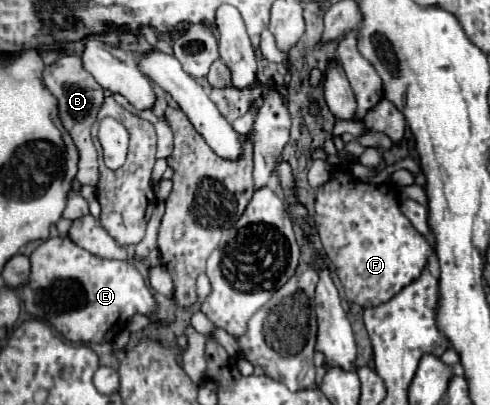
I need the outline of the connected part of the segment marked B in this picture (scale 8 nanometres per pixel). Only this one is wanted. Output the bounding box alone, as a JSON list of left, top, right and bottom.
[43,56,105,218]

